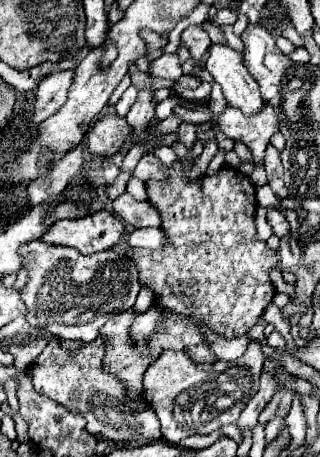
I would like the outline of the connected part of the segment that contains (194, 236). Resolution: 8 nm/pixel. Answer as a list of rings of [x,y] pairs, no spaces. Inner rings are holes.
[[[180,160],[166,168],[170,172],[166,182],[146,182],[146,200],[160,214],[160,230],[168,244],[158,250],[126,250],[126,256],[140,272],[140,284],[154,292],[154,306],[166,316],[164,328],[148,338],[148,352],[140,352],[136,340],[130,336],[130,326],[136,318],[134,308],[118,314],[100,328],[106,346],[104,370],[120,378],[128,388],[128,396],[142,404],[148,404],[142,386],[144,372],[164,348],[184,352],[192,362],[216,362],[218,356],[210,350],[208,340],[200,330],[202,326],[208,326],[224,340],[232,340],[246,334],[258,322],[264,308],[274,298],[274,286],[268,272],[278,264],[276,250],[256,236],[256,196],[248,176],[232,168],[222,168],[214,176],[192,180]]]

